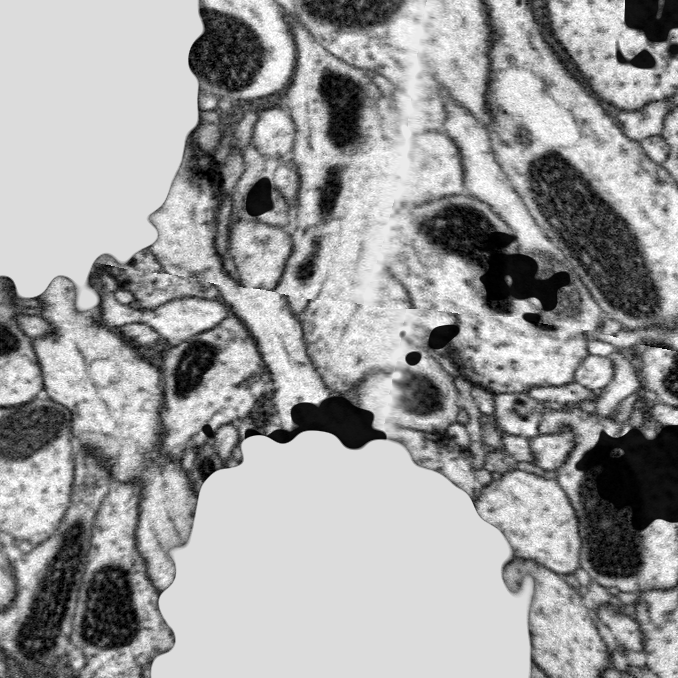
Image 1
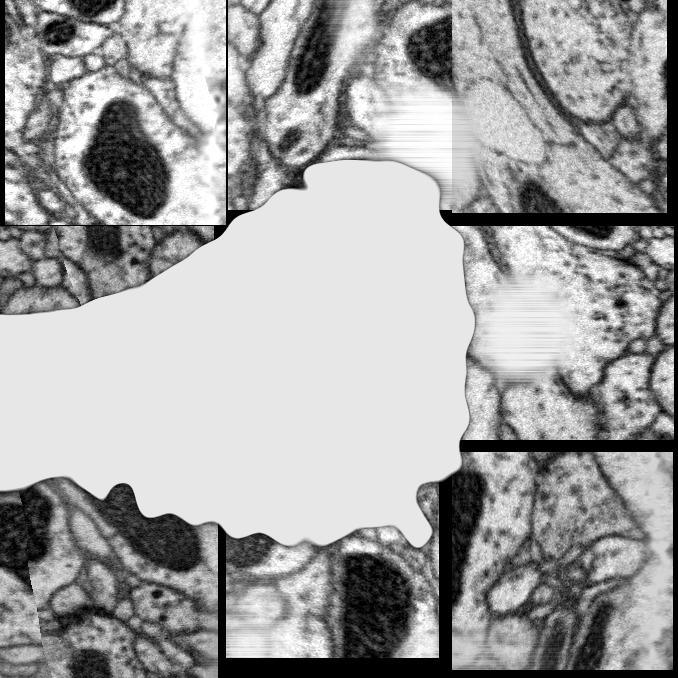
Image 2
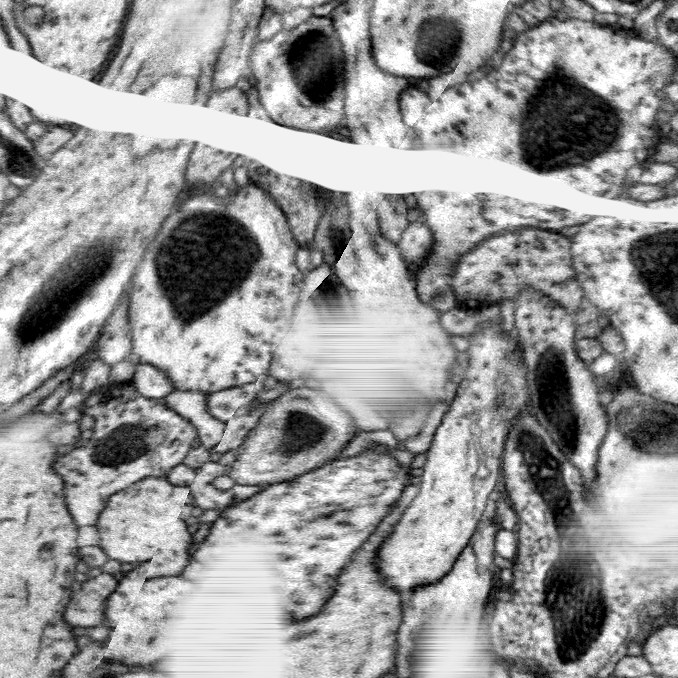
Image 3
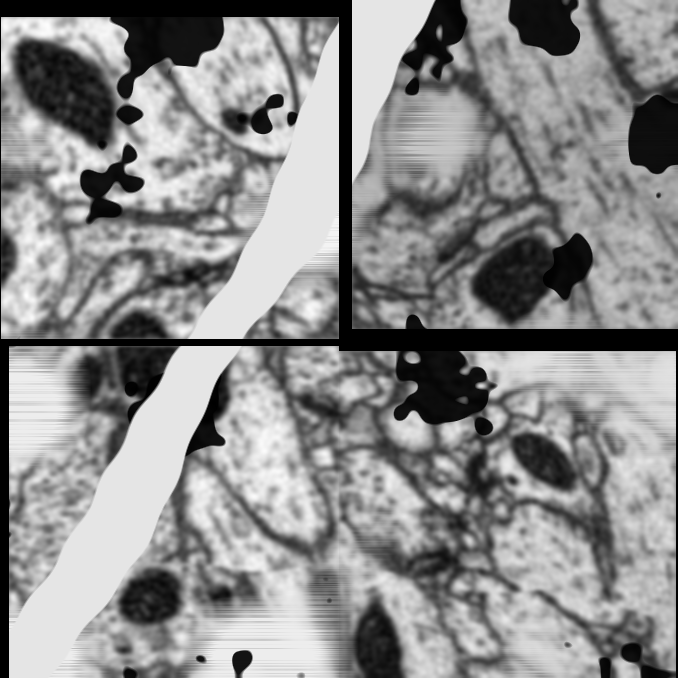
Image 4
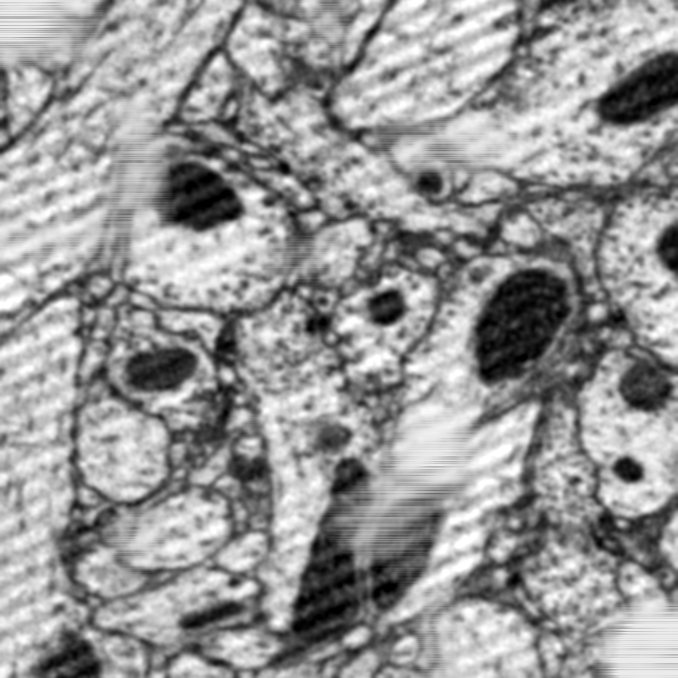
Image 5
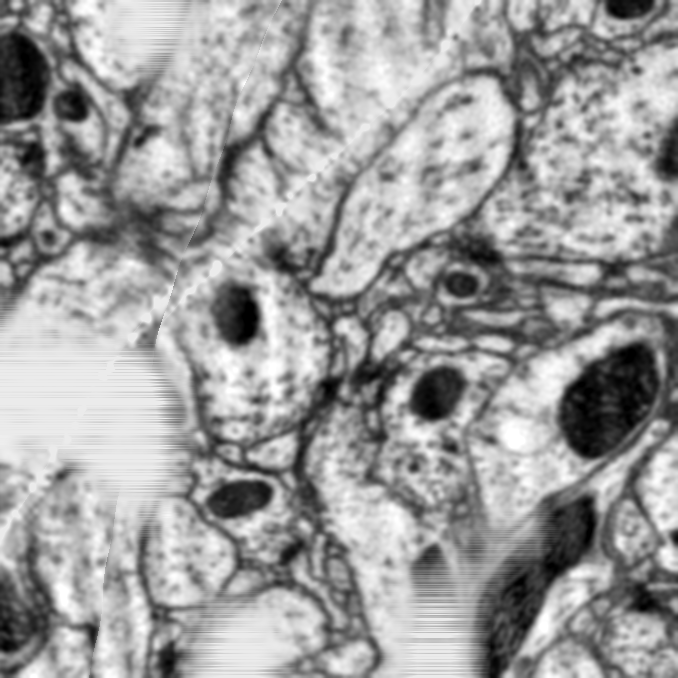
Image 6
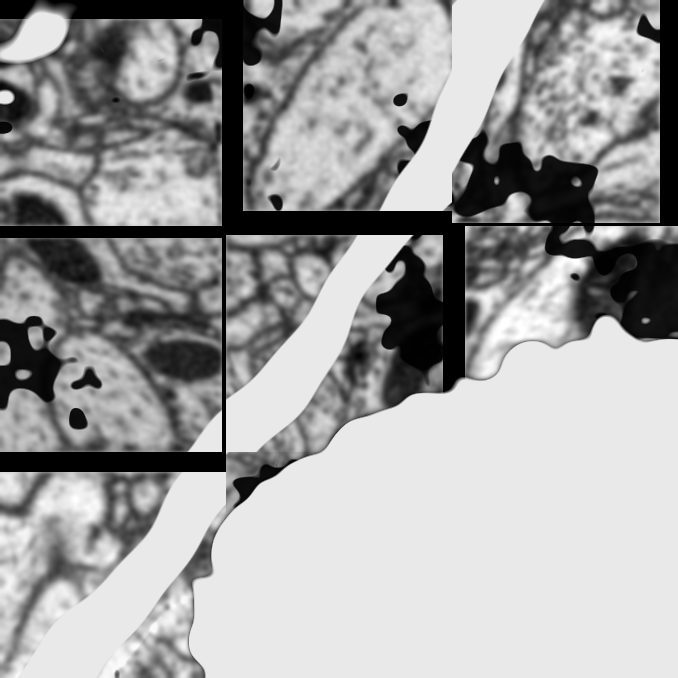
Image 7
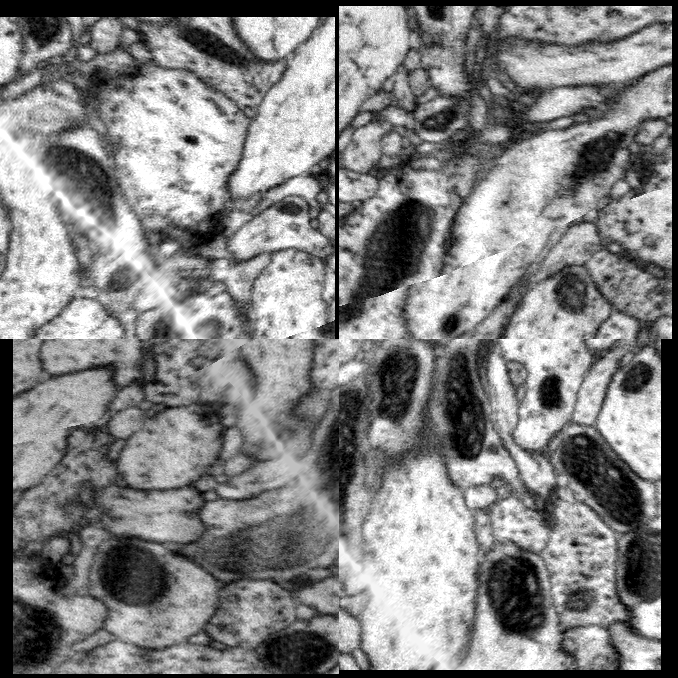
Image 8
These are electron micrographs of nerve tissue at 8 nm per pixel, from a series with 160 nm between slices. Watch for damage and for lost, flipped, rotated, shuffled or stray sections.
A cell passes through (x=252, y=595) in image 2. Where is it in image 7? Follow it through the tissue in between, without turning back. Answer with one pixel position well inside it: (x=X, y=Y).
(x=428, y=249)

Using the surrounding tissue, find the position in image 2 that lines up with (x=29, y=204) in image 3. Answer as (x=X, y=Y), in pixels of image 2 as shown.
(x=634, y=206)

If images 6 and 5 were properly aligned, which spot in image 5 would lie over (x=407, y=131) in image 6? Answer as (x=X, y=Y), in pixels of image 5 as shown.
(x=384, y=23)

